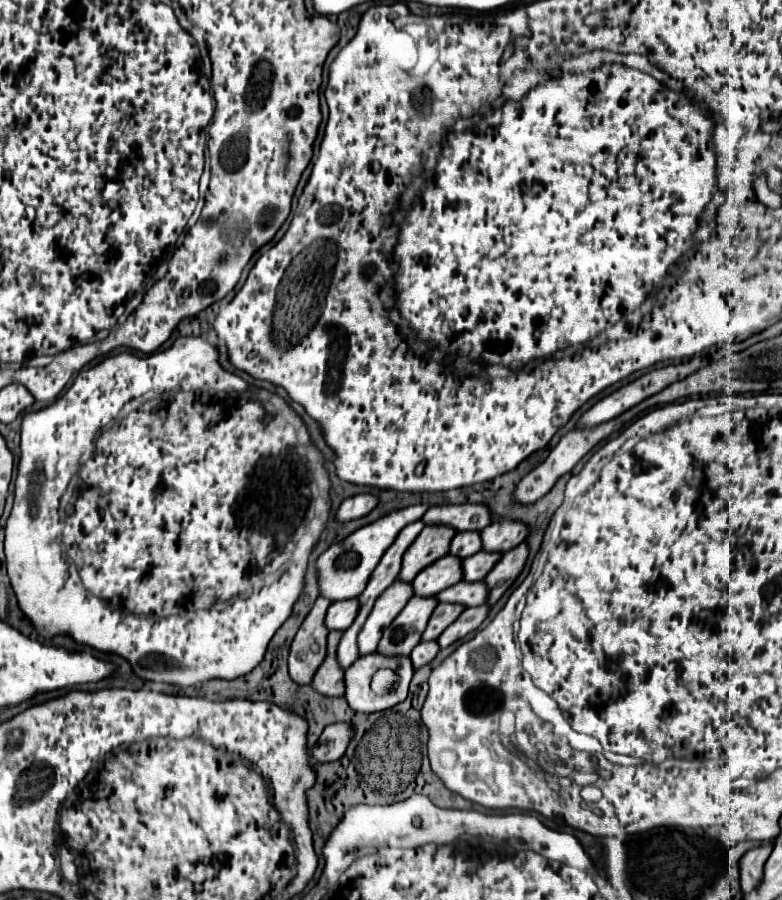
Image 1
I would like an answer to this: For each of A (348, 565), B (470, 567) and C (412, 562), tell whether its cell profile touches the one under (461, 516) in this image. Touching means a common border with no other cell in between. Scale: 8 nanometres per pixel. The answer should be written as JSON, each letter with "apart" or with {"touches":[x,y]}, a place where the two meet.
{"A":{"touches":[424,512]},"B":"apart","C":{"touches":[441,526]}}

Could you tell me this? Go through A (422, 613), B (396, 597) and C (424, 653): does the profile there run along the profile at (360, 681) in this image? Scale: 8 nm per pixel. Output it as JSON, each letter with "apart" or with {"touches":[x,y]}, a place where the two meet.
{"A":{"touches":[391,656]},"B":{"touches":[367,654]},"C":{"touches":[411,663]}}

